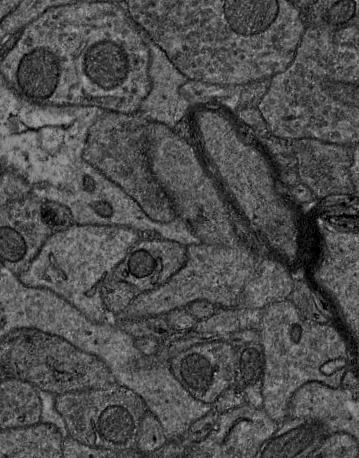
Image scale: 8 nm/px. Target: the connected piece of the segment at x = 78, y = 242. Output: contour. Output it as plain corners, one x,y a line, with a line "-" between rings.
73,223
64,230
55,231
45,241
28,269
18,277
29,287
52,290
95,323
118,323
117,315
109,312
103,302
102,288
113,278
114,269
139,240
139,232
127,226

